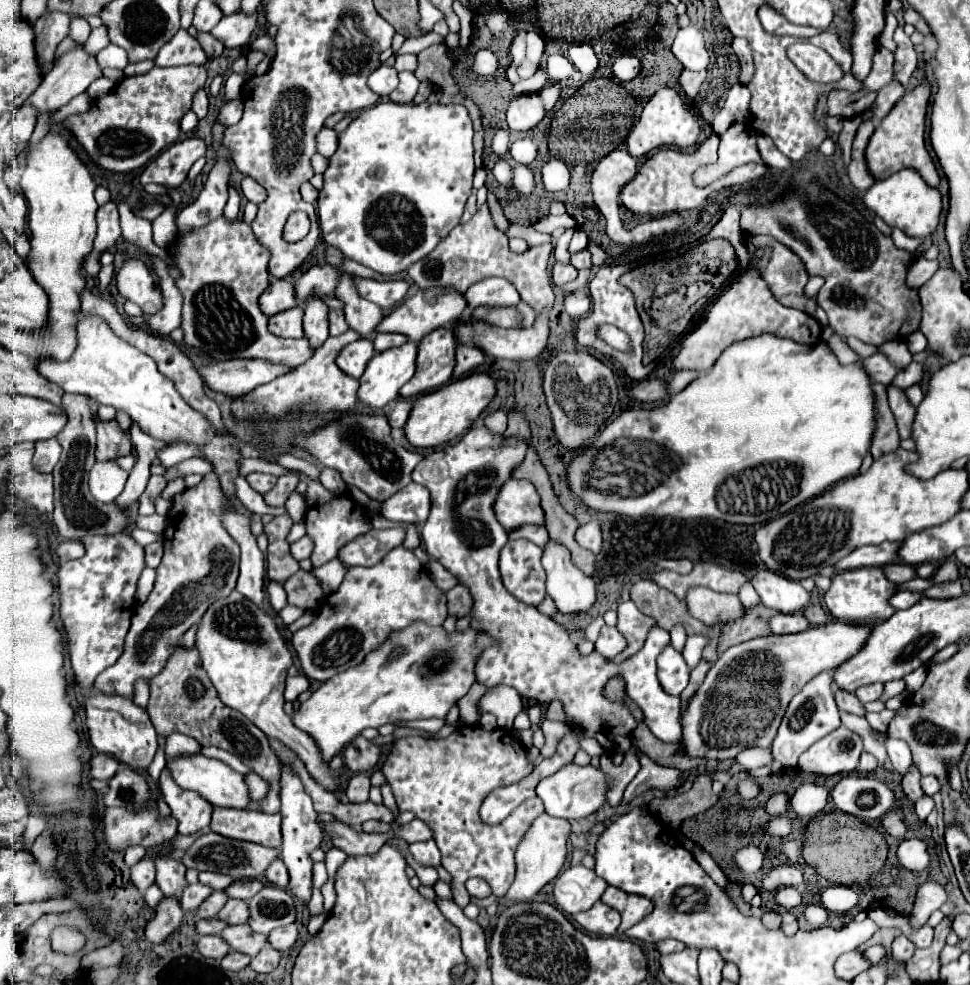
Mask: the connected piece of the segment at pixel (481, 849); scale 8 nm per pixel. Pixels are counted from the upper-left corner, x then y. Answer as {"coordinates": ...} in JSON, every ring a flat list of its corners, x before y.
{"coordinates":[[461,725,445,739,423,739,419,735,409,735,409,737,397,739,393,743,385,763,381,765,381,773,385,775,387,783,393,789,399,811,413,811,417,815,417,819,421,819,433,831,433,839,441,851,441,865,451,875,453,901,459,907,467,907,471,903,471,897,465,889,465,881,471,877,485,879,491,885,493,895,497,895,497,897,503,897,509,891,509,887,515,879,517,845,521,843,521,837,525,837,525,831,529,831,533,819,537,819,537,815,541,815,545,811,543,802,537,796,528,799,499,825,483,823,479,819,479,807,481,807,483,799,487,797,487,793,491,793,495,787,519,781,521,777,529,775,531,771,533,771,533,763,529,761,523,743,519,741,519,737,513,731,507,731,507,729,485,731,481,725]]}

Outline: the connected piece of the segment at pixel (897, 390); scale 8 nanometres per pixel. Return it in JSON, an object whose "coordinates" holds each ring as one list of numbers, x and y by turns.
{"coordinates":[[887,385,887,397,889,397,889,407,891,407,893,415,895,415,901,439,911,439,913,415,915,415,917,409,909,403,909,399,905,395,905,389,901,389,901,387]]}

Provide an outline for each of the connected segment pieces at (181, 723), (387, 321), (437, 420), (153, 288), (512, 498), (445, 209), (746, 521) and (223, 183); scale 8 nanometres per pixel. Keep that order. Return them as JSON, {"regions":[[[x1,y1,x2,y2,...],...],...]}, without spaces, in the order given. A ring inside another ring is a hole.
{"regions":[[[181,647,175,649,163,673,159,673,151,681,151,697,149,697,147,713,151,717,155,731,161,737,169,737,171,733,183,733,193,737,201,747,215,745,239,757,259,777,271,783,269,795,263,801,259,801,261,811,271,815,279,811,279,761,273,749,269,747,267,735,257,725,249,723,249,719,245,719,239,711,233,711,231,707,225,707,225,703,221,703,209,675,201,667,197,649,189,649,189,651],[199,669,201,669,201,683,197,681]],[[417,291,413,297,401,301,389,315,385,315,385,319,377,325,375,333,403,333,409,339,419,341,423,335,427,335,429,331,437,329,437,327,445,327,447,323,451,323,453,319,457,319,461,315,461,311,465,311,467,301,461,295,455,295,453,291]],[[471,373,469,377,451,381,437,391,425,393,417,397,413,403,413,411,409,415,409,423,405,425,405,435,411,445,415,447,439,447,461,437,473,421,489,407,497,393,495,379,487,373]],[[143,257,123,261,121,269,117,271,117,289,119,295,135,301,145,315,153,315,161,309,161,289,157,287,155,277]],[[509,479,505,483,505,487,501,487,501,491,497,493,497,503,493,503,493,511,497,515,497,521,505,529,515,529,515,527,525,525,525,523,543,525,543,511,539,507,539,495,537,495,535,487,525,479]],[[385,101,385,103,377,103,377,107,369,107,365,111,359,113,359,117,355,117,349,127,339,133,339,147,333,153,333,157,329,159,329,167,323,173,325,177,325,185,319,193,317,199,317,215,319,215,319,225,321,225,321,235,323,239,341,249,343,255,351,261,357,261,385,277,393,277,397,273,407,271,409,265,417,263,417,259,423,259,425,255,429,255,429,251,433,251,433,247,437,247,437,243,441,239,445,239,445,235,449,235,449,231,459,223,461,215,463,215,463,207,467,197,471,195,471,183,473,183,473,125,471,125,471,117,467,113,467,109,463,105,441,105,441,103,407,103,407,105,399,105,393,101]],[[757,335,749,337,737,343,731,343,721,357,717,359,717,365,711,367,709,373,699,375,695,381,691,381,681,393,673,395,665,407,657,407,651,411,625,411,621,413,613,423,609,423,605,429,599,431,595,441,589,449,583,453,577,453,571,457,569,463,569,487,577,501,593,507,595,511,607,511,607,513,619,513,629,517,681,517,681,519,721,519,727,523,739,523,739,525,755,525,755,523,767,523,769,519,775,519,793,507,821,495,831,485,849,479,859,473,863,457,869,453,873,433,877,425,877,395,873,391,873,381,865,375,865,367,861,367,861,361,851,365,841,365,833,353,833,349,823,341,815,347,793,343,791,339,779,339,777,335]],[[217,159,213,165,205,189,199,193,199,197,187,205,177,215,177,227,181,233,187,233,195,227,201,227,213,219,217,219,223,213,223,207,227,203,227,187,229,187,231,167,227,159]]]}

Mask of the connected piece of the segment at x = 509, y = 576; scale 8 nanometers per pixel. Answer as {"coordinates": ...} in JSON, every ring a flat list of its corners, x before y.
{"coordinates":[[527,539,507,541,501,549,499,571,505,589,519,601,539,605,545,597,545,569,541,565,543,549]]}

